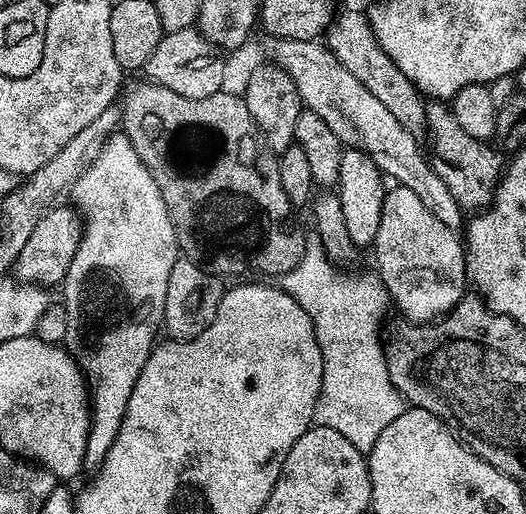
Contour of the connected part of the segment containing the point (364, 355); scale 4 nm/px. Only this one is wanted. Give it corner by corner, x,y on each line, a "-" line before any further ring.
313,238
306,243
303,258
280,277
279,287
303,306
307,318
311,318
323,354
323,382
321,397
317,400
316,423
339,430
347,442
368,454
379,434
407,407
387,374
383,332
381,336
381,323
385,320
385,311
391,308
391,301
376,271
348,276
337,268
340,267
330,260
320,240

